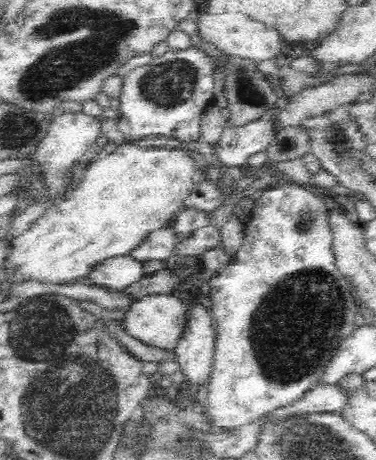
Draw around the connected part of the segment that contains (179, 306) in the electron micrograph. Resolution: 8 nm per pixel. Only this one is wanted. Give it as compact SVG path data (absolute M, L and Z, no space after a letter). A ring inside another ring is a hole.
M178 294L148 295L138 299L137 303L125 314L124 324L129 335L136 337L145 345L155 349L172 352L180 342L192 305L178 297Z

